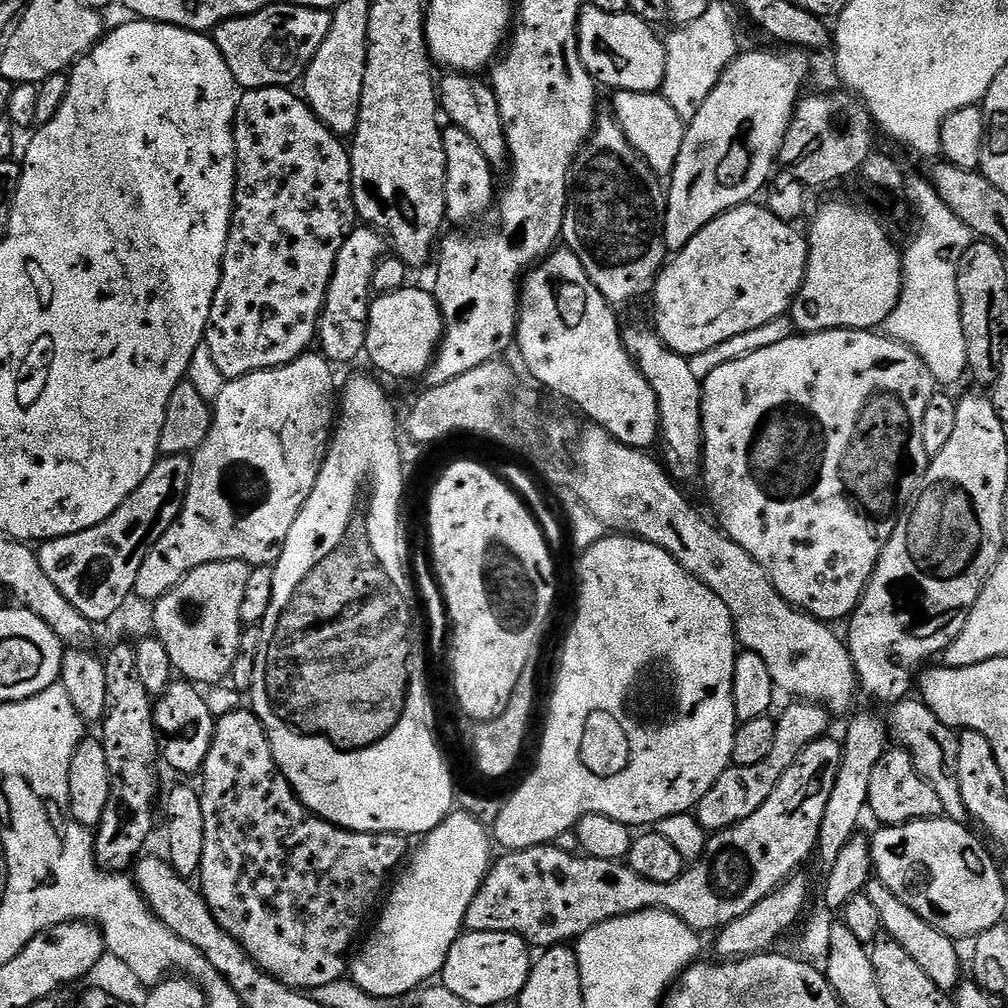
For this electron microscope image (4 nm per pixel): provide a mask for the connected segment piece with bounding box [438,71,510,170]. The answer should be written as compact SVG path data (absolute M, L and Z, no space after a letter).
M449 71L448 76L440 76L438 80L438 104L443 115L449 116L451 123L457 128L466 130L470 138L474 138L478 150L482 150L486 162L494 170L507 169L508 143L506 142L506 126L502 126L502 110L498 110L498 98L494 94L491 83L487 79L466 72Z

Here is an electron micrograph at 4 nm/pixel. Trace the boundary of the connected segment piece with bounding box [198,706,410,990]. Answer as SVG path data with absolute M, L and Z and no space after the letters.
M244 706L217 719L212 745L206 754L206 762L202 769L203 776L204 781L198 784L198 791L202 802L202 818L206 822L206 843L202 845L198 888L214 918L240 943L249 959L257 967L268 972L276 980L280 980L288 988L311 990L345 979L350 968L350 953L357 943L356 935L360 931L362 931L361 933L365 931L364 923L367 922L368 915L372 912L372 904L381 903L382 897L389 887L390 877L405 863L410 852L409 841L398 832L351 832L336 824L331 824L329 820L323 820L320 816L312 815L307 806L297 798L296 791L288 784L288 779L276 765L276 759L262 722L255 712Z

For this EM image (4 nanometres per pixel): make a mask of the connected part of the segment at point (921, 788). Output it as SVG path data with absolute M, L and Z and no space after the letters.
M899 746L885 750L870 773L867 811L871 815L873 812L884 826L905 824L911 820L939 820L944 816L944 807L938 794L934 794L932 787L916 773L916 767L908 752Z

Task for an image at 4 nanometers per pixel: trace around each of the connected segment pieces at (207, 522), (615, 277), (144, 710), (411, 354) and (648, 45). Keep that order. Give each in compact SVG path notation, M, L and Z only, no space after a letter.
M305 354L294 362L284 364L281 368L267 368L261 372L251 372L224 383L222 394L218 394L218 398L214 402L210 434L206 434L206 442L202 442L200 449L194 453L188 493L184 495L182 510L176 521L166 530L166 534L162 534L160 541L148 551L142 562L142 570L138 570L138 582L135 590L138 598L151 602L160 600L170 589L178 586L178 582L182 582L182 578L186 574L190 574L190 570L194 570L198 566L206 566L210 562L237 560L249 566L275 565L276 559L282 554L286 538L290 534L290 526L294 526L306 498L310 498L310 490L314 490L314 486L318 482L318 474L324 465L328 446L332 443L334 425L338 419L338 384L336 388L336 376L332 373L333 365L325 360L323 355L312 355Z
M611 114L601 115L592 135L580 148L572 164L572 172L568 175L568 205L562 240L568 243L565 244L567 251L573 252L578 262L582 262L582 270L586 270L590 282L598 286L609 304L632 304L655 289L656 278L666 263L664 215L667 209L666 188L661 177L652 172L638 150L630 146L616 117Z
M116 642L116 645L109 650L108 653L103 653L102 659L104 661L104 669L106 670L106 710L104 711L104 719L102 727L104 727L104 736L102 735L102 743L106 750L106 766L110 766L110 778L112 785L110 786L110 802L106 802L106 810L100 819L100 825L94 830L94 847L96 850L96 863L106 872L115 872L117 874L123 873L125 870L131 869L135 865L138 857L145 851L144 843L152 836L152 803L157 803L158 792L156 796L156 772L152 769L152 763L158 760L158 733L156 730L156 723L152 717L152 710L154 707L154 700L146 690L146 686L142 684L142 679L138 678L137 661L135 658L135 647L128 642Z
M405 286L377 295L368 306L368 327L364 329L364 352L366 360L377 368L377 373L385 372L396 380L408 380L411 376L423 377L428 371L432 360L436 356L436 350L440 346L440 340L444 337L444 319L440 313L440 307L435 295L424 288L412 288Z
M591 6L580 9L578 46L586 70L597 85L616 92L660 92L666 78L666 50L657 29L631 11L606 14Z

